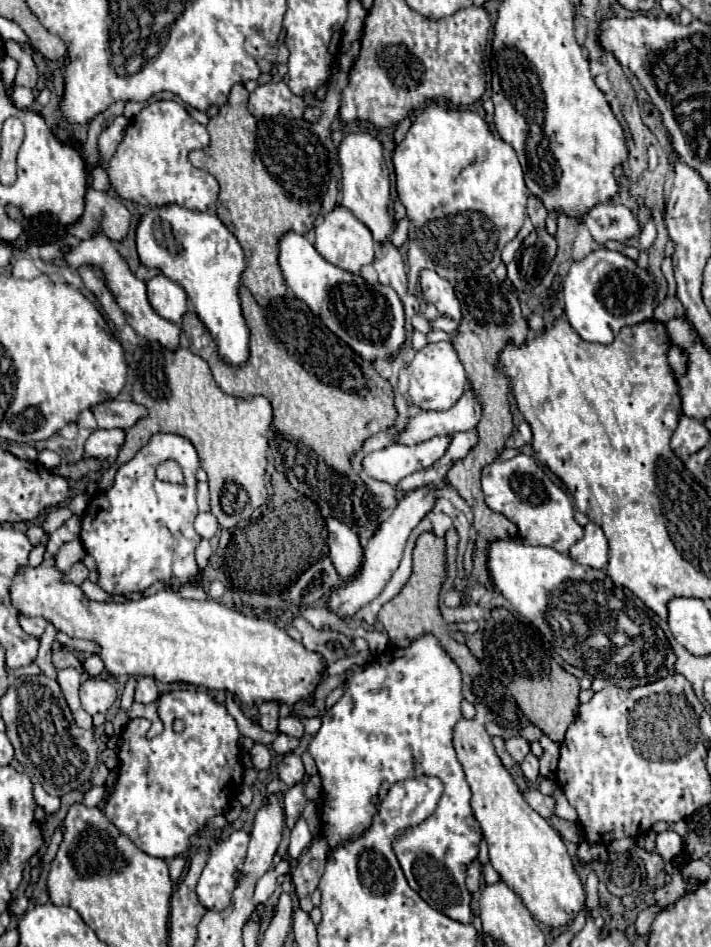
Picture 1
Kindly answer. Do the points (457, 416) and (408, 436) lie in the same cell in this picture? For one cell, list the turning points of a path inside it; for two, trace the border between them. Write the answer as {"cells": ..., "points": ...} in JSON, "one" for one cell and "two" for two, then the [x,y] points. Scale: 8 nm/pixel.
{"cells":"one","points":[[418,429]]}

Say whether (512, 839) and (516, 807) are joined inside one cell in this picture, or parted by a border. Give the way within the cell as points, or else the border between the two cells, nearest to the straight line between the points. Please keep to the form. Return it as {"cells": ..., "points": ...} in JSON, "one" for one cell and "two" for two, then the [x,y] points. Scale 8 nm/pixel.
{"cells":"one","points":[[526,827]]}

